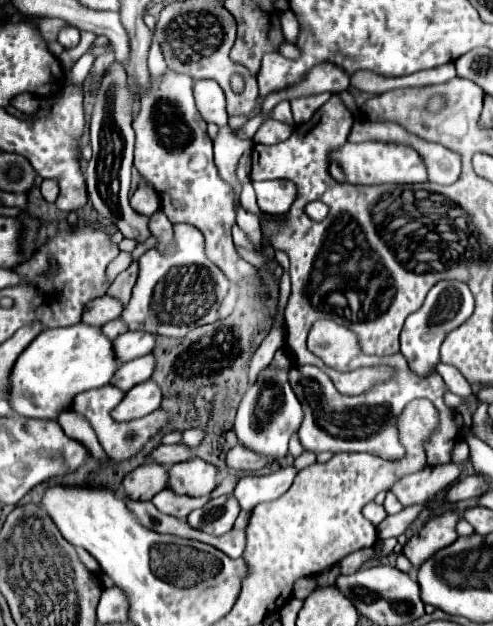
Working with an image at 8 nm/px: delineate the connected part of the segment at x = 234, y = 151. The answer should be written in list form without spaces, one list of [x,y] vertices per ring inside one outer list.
[[[223,125],[219,127],[219,133],[213,139],[213,145],[215,145],[215,165],[219,169],[219,175],[233,185],[233,191],[239,197],[241,187],[235,177],[235,165],[241,159],[241,155],[253,147],[253,141],[241,139],[229,125]]]

